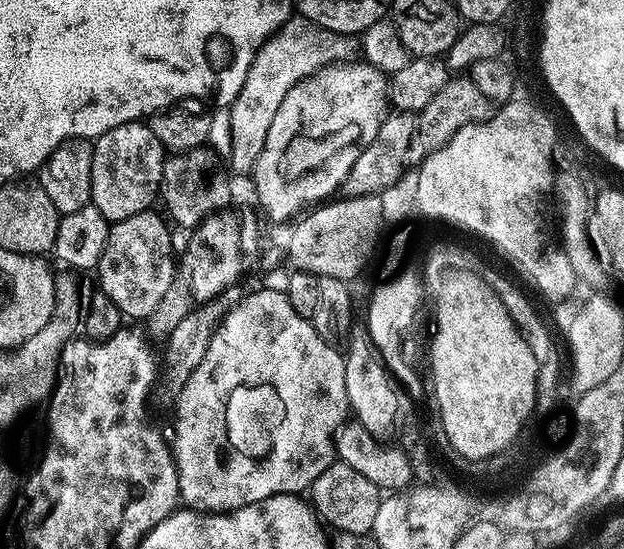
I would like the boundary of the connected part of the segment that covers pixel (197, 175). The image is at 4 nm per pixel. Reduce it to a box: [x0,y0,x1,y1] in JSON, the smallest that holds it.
[158,146,233,230]

